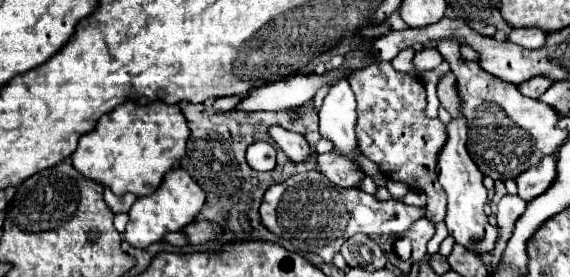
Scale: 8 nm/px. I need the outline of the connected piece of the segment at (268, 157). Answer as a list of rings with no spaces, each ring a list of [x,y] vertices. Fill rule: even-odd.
[[[253,143],[247,149],[247,163],[251,169],[271,171],[275,167],[275,147],[267,143]]]

